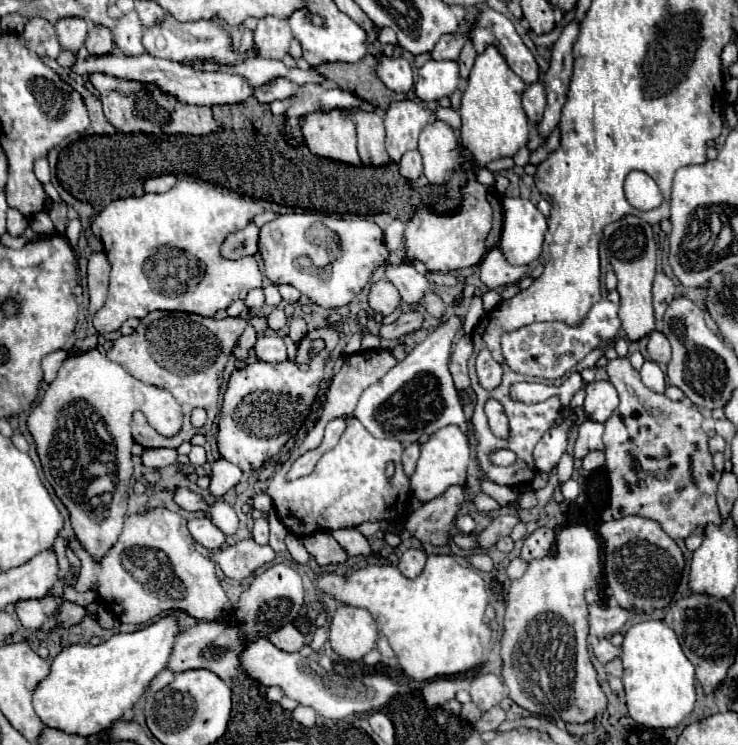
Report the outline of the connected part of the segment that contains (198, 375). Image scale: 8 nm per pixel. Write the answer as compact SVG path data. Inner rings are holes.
M152 311L140 321L134 333L118 337L114 341L114 347L108 351L108 359L122 365L138 381L170 391L174 399L180 403L182 415L184 415L182 429L172 437L164 437L150 427L150 423L146 421L142 413L134 413L132 415L132 437L136 443L140 443L146 449L152 449L152 447L176 449L180 443L190 441L194 435L198 433L206 435L210 431L212 421L216 417L216 409L218 409L218 393L220 393L226 361L246 325L252 325L256 333L268 331L268 321L264 315L214 319L214 317L202 317L196 313ZM196 407L204 407L208 413L208 421L200 429L190 423L190 413Z

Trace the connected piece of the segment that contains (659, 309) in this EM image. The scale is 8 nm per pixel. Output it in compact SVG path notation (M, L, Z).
M658 271L656 277L654 277L654 287L652 287L652 301L654 301L654 315L656 315L656 325L660 329L660 319L668 307L668 303L674 299L674 281Z

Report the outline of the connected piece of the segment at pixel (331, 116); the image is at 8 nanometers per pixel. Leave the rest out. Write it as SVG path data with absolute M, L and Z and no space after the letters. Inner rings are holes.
M344 111L312 113L302 125L308 149L314 155L348 165L362 165L356 151L356 125Z

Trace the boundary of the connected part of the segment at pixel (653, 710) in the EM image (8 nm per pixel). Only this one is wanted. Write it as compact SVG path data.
M645 620L634 625L622 643L624 691L630 717L652 729L678 727L694 709L696 677L694 665L684 655L676 633L660 620Z

